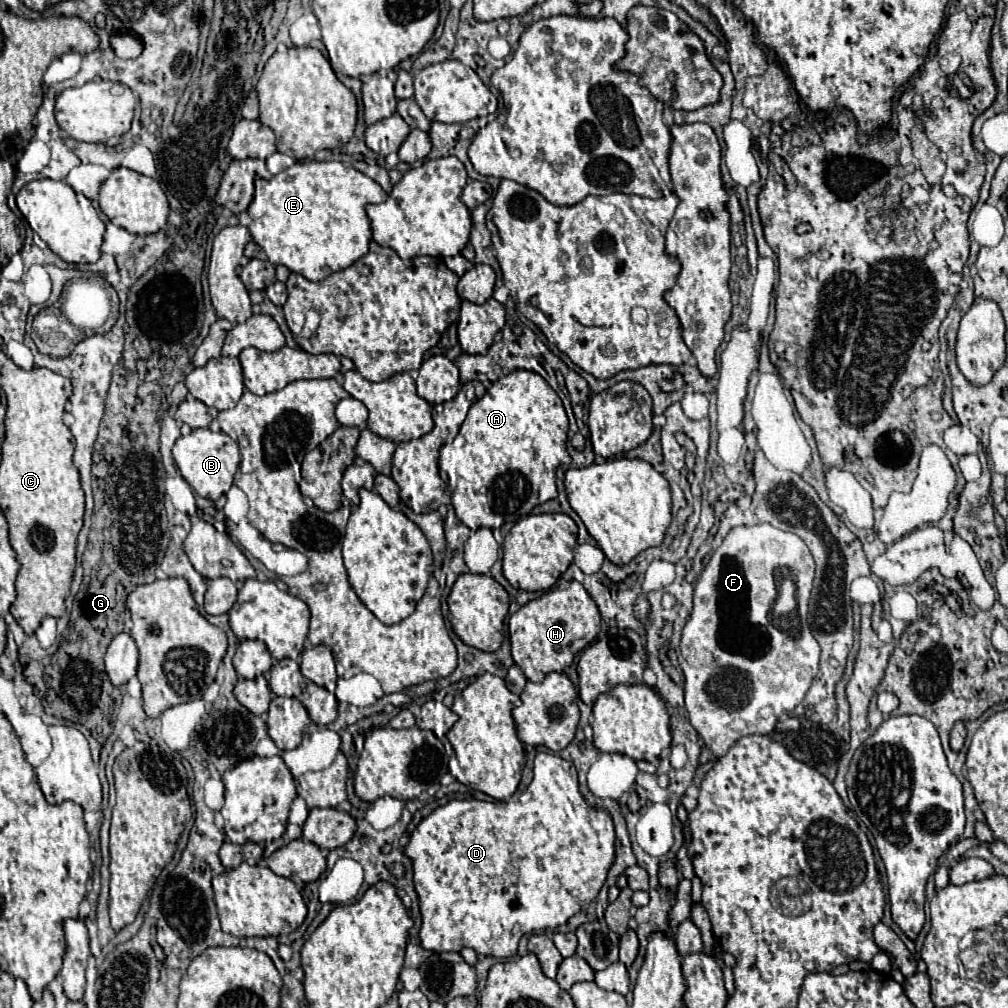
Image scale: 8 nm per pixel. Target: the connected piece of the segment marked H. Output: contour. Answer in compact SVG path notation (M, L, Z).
M578 581L550 589L520 607L508 621L514 663L524 671L528 681L540 683L550 671L562 673L572 663L574 655L596 639L600 627L602 619L598 607Z

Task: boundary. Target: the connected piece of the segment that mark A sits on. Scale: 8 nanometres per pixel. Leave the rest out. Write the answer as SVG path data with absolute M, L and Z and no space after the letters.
M512 371L506 377L492 383L492 387L474 401L460 433L450 445L442 447L440 477L446 481L452 493L452 506L456 517L470 529L498 529L504 523L530 515L530 511L556 497L556 469L558 465L570 465L566 451L568 417L558 393L534 371Z

